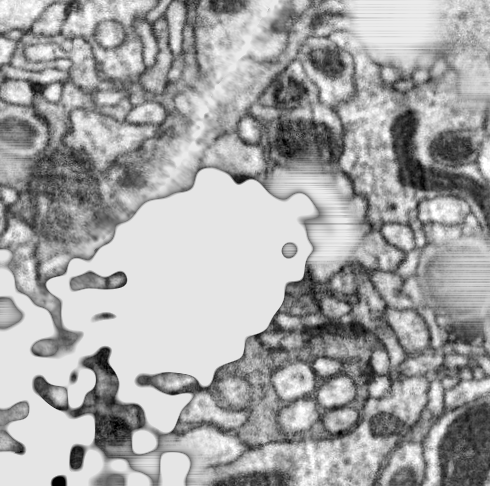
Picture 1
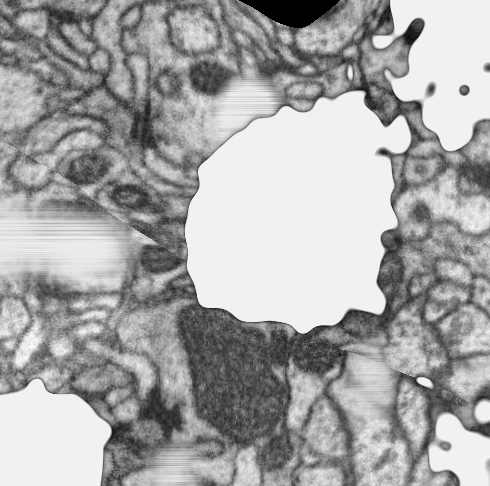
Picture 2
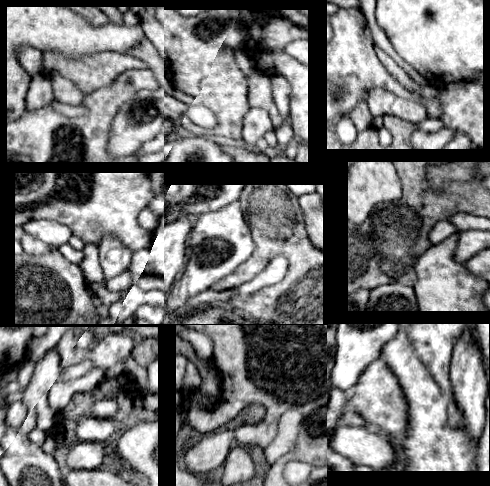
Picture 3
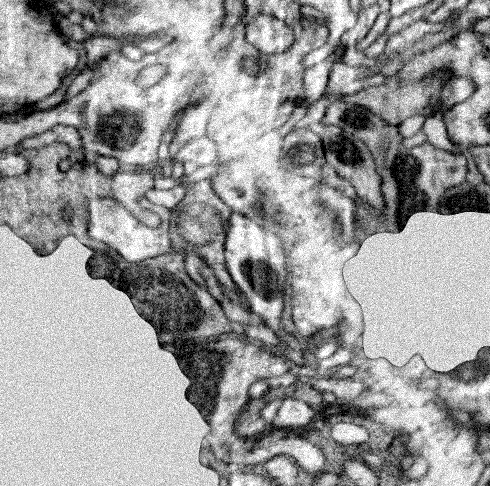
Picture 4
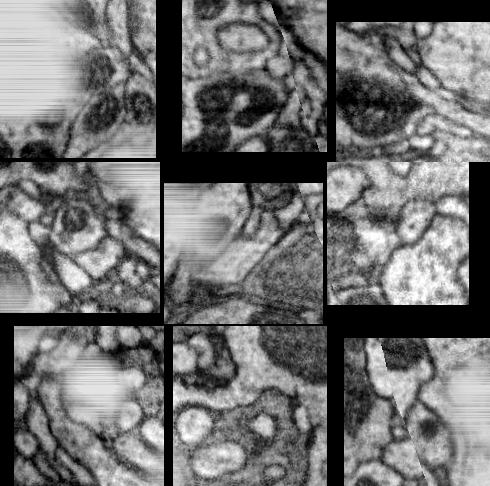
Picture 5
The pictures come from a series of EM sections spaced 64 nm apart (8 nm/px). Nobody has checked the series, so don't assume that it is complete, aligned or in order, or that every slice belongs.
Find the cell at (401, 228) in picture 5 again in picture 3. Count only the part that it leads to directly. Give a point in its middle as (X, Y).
(443, 230)

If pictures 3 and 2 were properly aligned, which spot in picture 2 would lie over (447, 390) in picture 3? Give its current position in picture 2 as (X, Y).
(395, 408)

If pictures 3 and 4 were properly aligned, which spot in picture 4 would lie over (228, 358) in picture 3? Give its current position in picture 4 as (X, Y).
(236, 401)

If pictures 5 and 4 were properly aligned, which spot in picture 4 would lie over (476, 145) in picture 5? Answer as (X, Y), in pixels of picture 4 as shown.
(20, 155)

